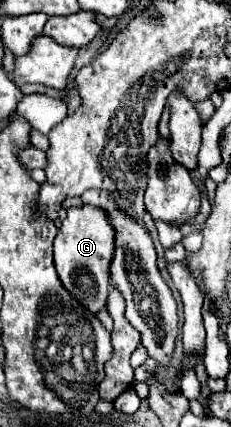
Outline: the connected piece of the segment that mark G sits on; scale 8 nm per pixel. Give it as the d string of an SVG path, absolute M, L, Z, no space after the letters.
M83 203L81 207L67 209L67 219L61 223L59 233L53 241L55 269L63 285L91 311L97 313L105 307L107 293L111 287L111 259L115 249L115 229L105 209Z

